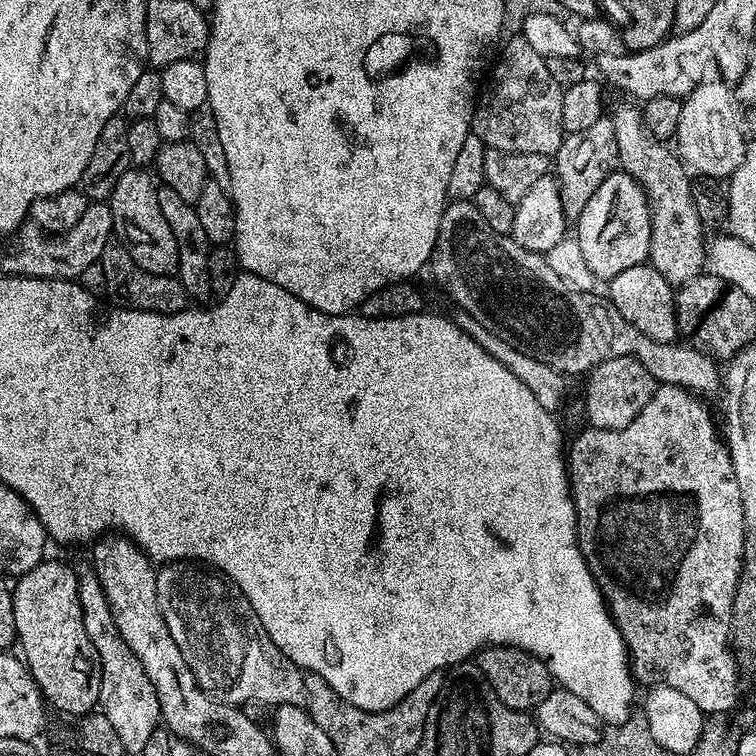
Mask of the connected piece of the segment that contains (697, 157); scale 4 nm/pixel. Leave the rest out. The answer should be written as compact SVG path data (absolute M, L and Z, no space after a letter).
M722 79L706 80L683 97L683 101L682 118L678 118L678 130L674 137L676 155L684 167L697 177L731 178L734 170L742 166L746 147L746 132L742 127L742 116L733 89Z

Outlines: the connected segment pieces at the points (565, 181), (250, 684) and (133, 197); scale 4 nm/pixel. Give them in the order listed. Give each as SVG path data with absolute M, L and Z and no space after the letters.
M600 119L586 130L565 135L562 146L554 157L554 179L560 186L565 216L578 218L582 210L586 210L586 202L590 202L594 190L598 190L598 186L606 182L610 173L617 171L617 154L618 146L615 145L614 126L611 119Z
M173 562L163 565L157 571L156 589L158 610L162 610L166 626L170 626L170 638L178 642L178 650L182 650L182 658L186 658L202 691L209 692L225 704L237 706L251 700L269 706L303 705L307 701L304 672L294 662L290 662L290 658L286 658L286 654L278 650L278 646L274 646L270 634L266 634L266 626L262 626L258 614L254 614L254 606L250 606L250 602L231 580L215 571L205 570L188 562Z
M133 166L126 174L122 174L110 197L112 226L119 243L124 245L130 258L142 266L142 270L150 270L150 274L159 276L176 276L178 242L174 242L174 233L162 214L162 206L158 206L157 187L151 171Z

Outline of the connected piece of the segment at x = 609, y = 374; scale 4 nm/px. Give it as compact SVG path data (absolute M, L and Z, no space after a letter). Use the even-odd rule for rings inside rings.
M634 356L602 360L587 373L586 380L588 389L582 392L582 397L587 423L591 427L606 430L614 430L634 422L642 406L650 402L658 387L658 381L650 374L650 370L646 370L646 366L642 366L642 362L638 362Z

